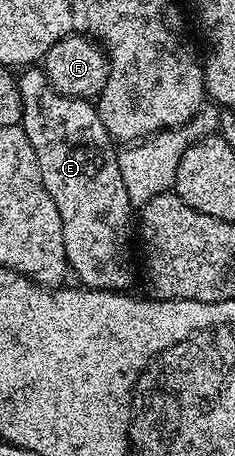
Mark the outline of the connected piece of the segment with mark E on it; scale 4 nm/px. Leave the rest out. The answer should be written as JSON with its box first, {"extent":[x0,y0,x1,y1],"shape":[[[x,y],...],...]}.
{"extent":[18,67,134,291],"shape":[[[28,67],[23,70],[24,74],[19,74],[18,84],[20,87],[20,102],[22,103],[22,111],[20,112],[20,121],[22,127],[26,131],[26,139],[30,139],[30,147],[34,147],[34,155],[38,159],[38,171],[42,175],[42,183],[46,187],[46,191],[54,203],[58,207],[58,215],[62,223],[62,235],[64,236],[64,246],[66,247],[66,259],[68,260],[68,268],[74,274],[81,286],[86,289],[111,289],[113,291],[128,291],[132,285],[132,245],[128,240],[131,239],[132,233],[134,237],[134,206],[130,195],[126,195],[126,183],[122,183],[122,171],[120,170],[120,159],[117,150],[112,150],[112,137],[108,134],[108,129],[104,126],[102,118],[96,114],[96,109],[91,100],[82,97],[68,97],[64,93],[60,93],[48,81],[43,68]]]}

